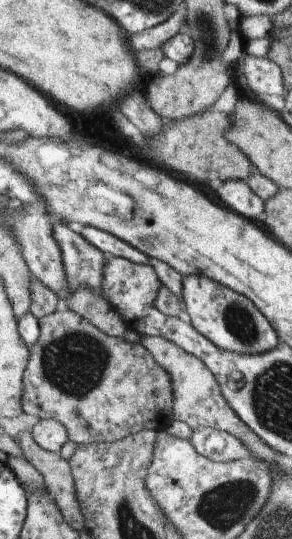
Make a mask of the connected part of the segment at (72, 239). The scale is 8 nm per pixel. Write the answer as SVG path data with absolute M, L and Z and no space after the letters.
M62 221L52 225L52 238L60 248L68 290L74 292L78 286L86 286L102 297L100 282L106 256L94 246L90 246L83 236L69 230Z

